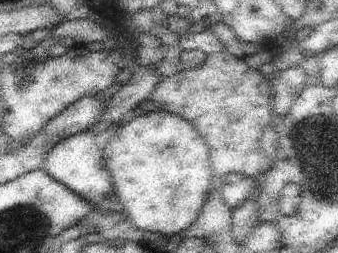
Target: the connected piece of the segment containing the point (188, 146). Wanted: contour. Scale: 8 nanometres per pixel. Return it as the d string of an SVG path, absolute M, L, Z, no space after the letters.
M168 111L141 114L121 126L112 135L103 155L113 180L115 195L123 206L123 213L132 221L136 231L142 229L145 232L173 237L188 229L198 220L215 186L208 145L200 138L191 122Z

